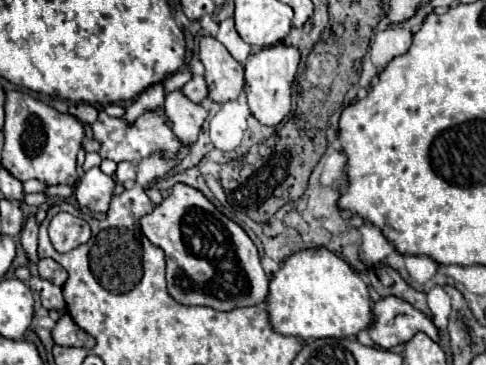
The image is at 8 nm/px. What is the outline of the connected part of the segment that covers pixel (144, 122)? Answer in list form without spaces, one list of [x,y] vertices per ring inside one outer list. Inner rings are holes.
[[[162,108],[144,112],[132,126],[128,126],[122,118],[110,118],[106,112],[100,112],[98,120],[92,124],[92,132],[94,132],[94,138],[102,144],[100,148],[102,158],[108,158],[114,162],[128,160],[132,164],[138,164],[142,158],[146,158],[152,152],[166,152],[168,156],[176,156],[178,150],[182,148],[180,142],[176,142],[176,136],[172,134],[170,126],[166,126],[164,122],[166,118]]]

